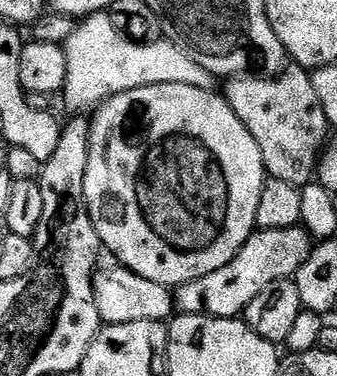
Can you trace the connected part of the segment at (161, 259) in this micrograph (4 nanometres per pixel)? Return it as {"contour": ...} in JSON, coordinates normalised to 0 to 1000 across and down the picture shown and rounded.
{"contour":[[[504,221],[501,226],[442,226],[418,237],[383,237],[383,247],[347,247],[332,263],[315,263],[309,274],[297,274],[270,316],[264,428],[258,431],[252,481],[246,484],[246,511],[258,527],[258,564],[267,566],[276,598],[288,609],[297,649],[303,649],[315,665],[320,657],[320,662],[341,676],[338,697],[356,710],[380,710],[395,726],[407,726],[407,737],[430,737],[430,747],[454,747],[466,758],[499,769],[528,769],[546,763],[561,747],[585,747],[596,737],[620,737],[620,726],[644,726],[644,715],[656,715],[656,705],[680,705],[680,694],[691,694],[691,684],[703,684],[703,673],[721,660],[727,641],[739,641],[739,630],[760,612],[757,580],[763,577],[763,535],[774,535],[774,503],[780,500],[783,484],[786,457],[780,449],[774,396],[763,396],[763,375],[751,375],[751,354],[739,354],[739,343],[727,343],[727,332],[715,332],[703,301],[691,301],[691,290],[674,277],[671,261],[638,242],[585,237],[585,226],[525,226],[522,221]]]}

